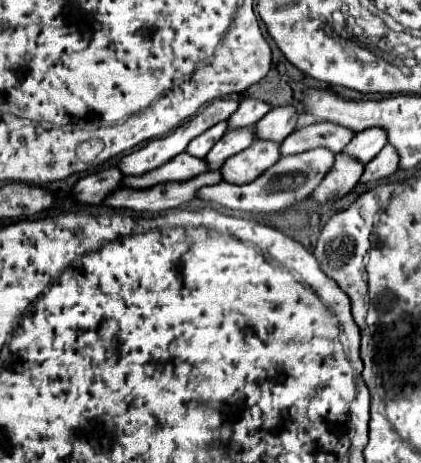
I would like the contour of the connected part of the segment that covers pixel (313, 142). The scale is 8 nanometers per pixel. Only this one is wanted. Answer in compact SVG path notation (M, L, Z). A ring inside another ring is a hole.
M318 122L292 132L292 136L288 136L282 142L280 150L282 150L282 156L288 156L288 154L300 154L304 150L324 146L324 148L330 148L334 154L338 154L346 148L352 136L354 132L348 130L346 126L340 126L336 122Z

